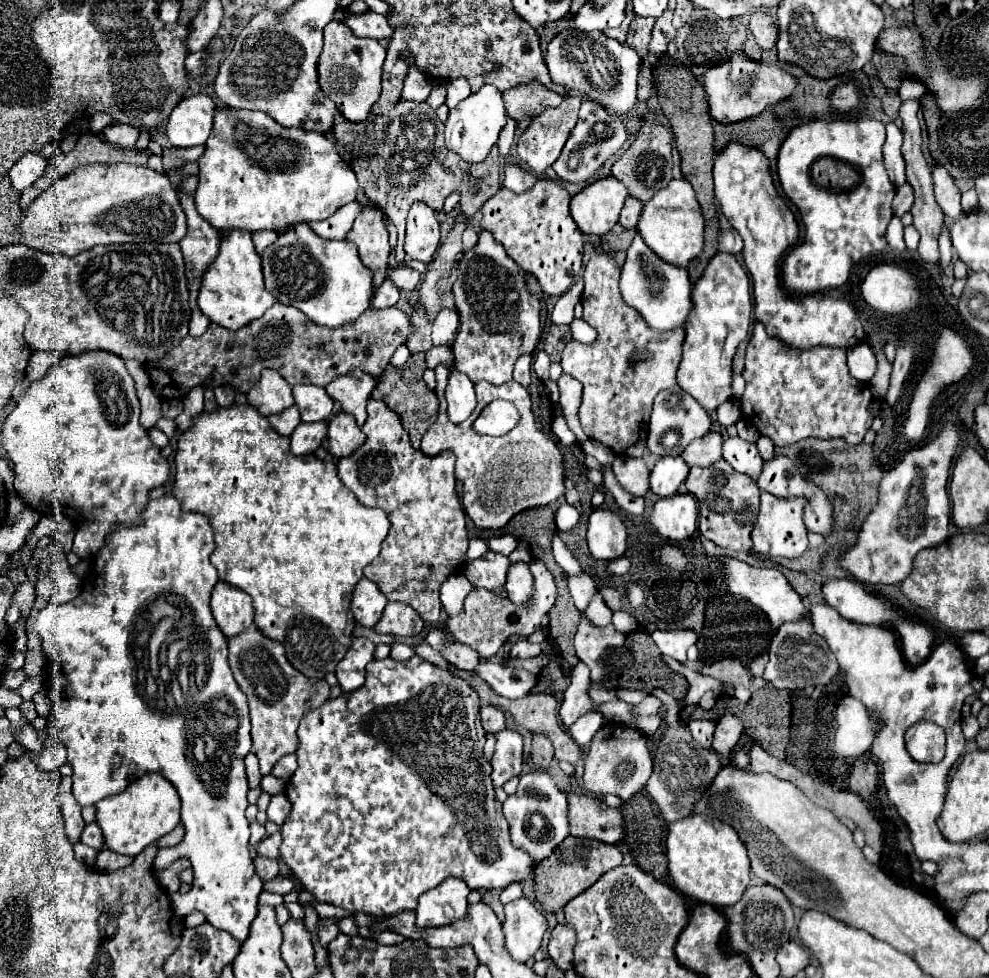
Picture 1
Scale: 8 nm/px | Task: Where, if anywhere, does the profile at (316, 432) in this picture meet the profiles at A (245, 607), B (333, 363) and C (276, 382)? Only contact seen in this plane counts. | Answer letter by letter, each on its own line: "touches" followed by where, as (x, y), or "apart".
A: apart
B: apart
C: apart

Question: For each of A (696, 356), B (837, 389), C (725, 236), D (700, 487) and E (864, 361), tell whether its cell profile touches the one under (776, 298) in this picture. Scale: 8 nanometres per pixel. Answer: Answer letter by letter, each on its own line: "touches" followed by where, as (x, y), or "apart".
A: touches (751, 290)
B: touches (791, 347)
C: touches (740, 237)
D: apart
E: touches (856, 345)

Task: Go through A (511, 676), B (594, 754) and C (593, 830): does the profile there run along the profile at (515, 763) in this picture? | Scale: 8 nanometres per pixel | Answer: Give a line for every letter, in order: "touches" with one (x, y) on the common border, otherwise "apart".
A: apart
B: apart
C: apart

